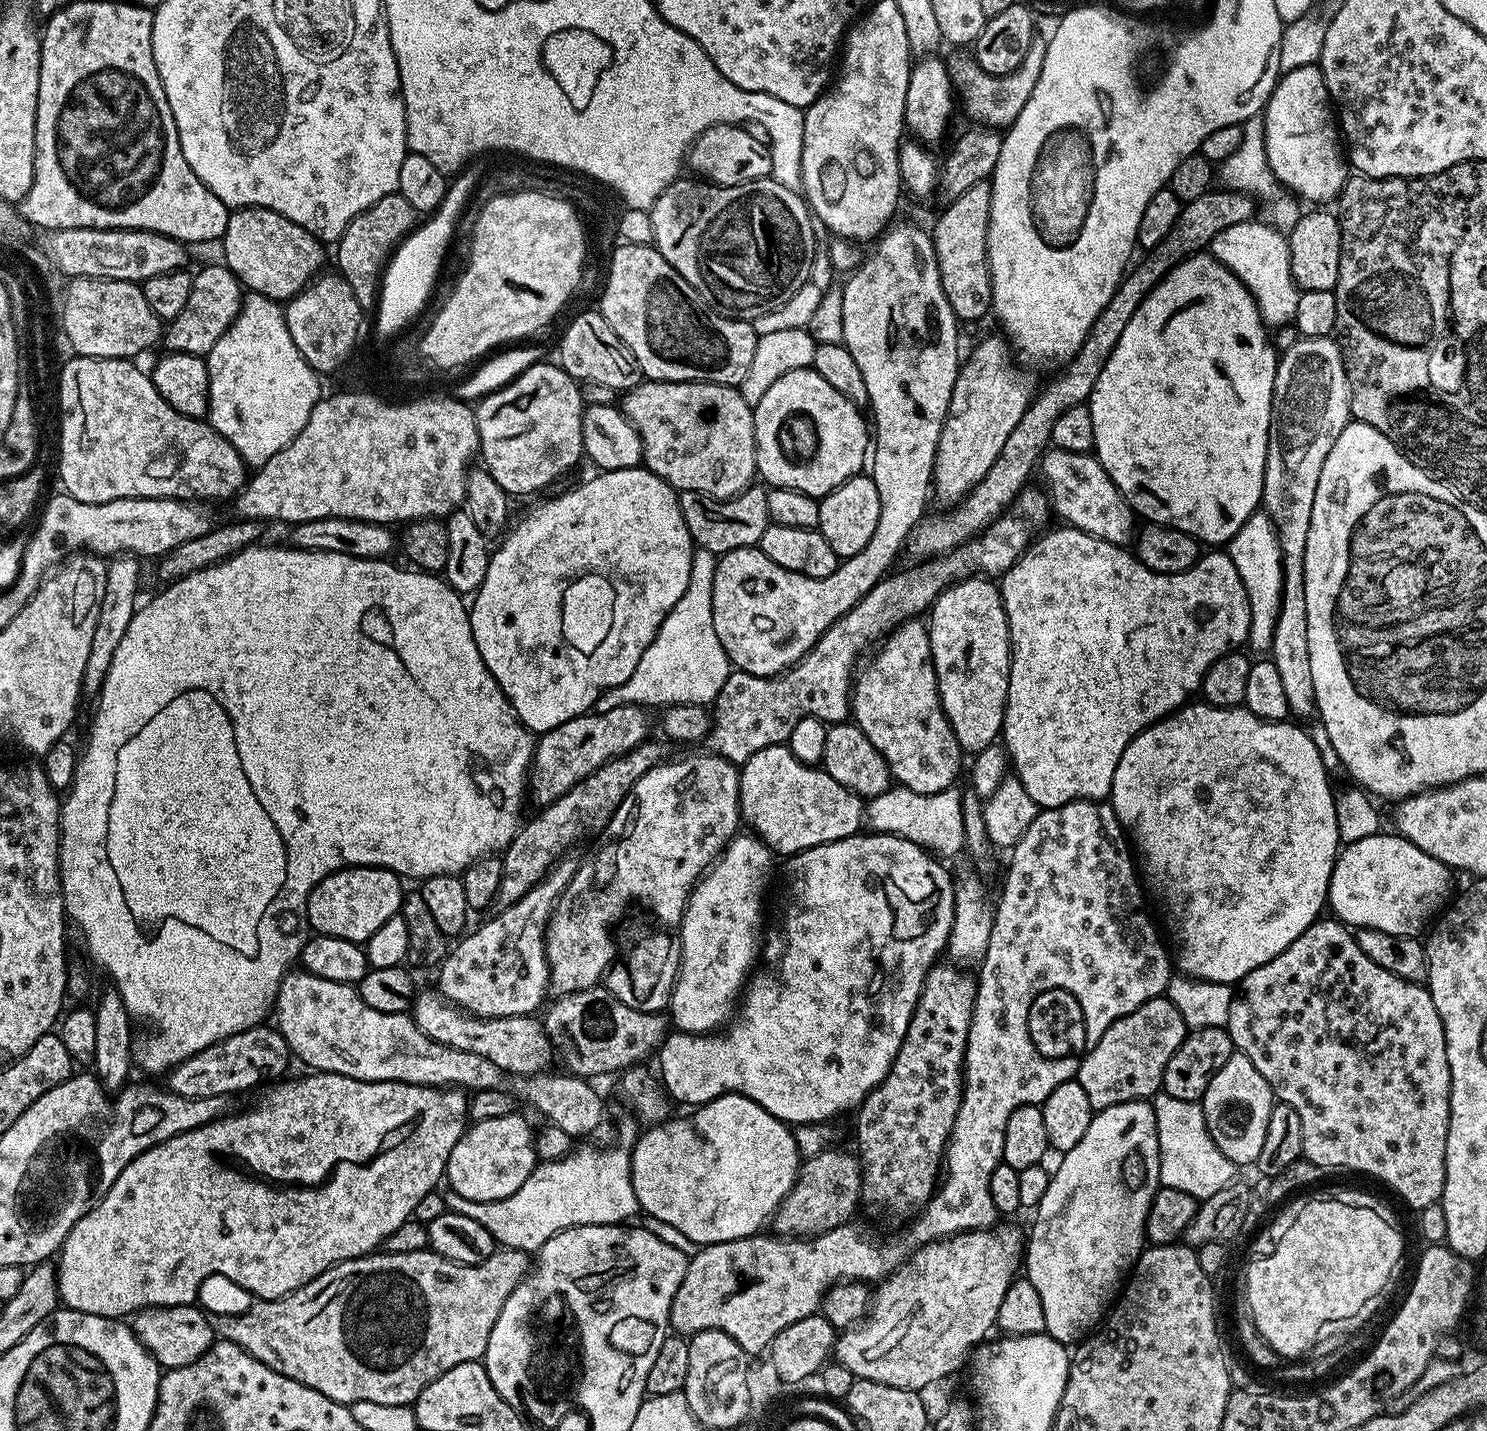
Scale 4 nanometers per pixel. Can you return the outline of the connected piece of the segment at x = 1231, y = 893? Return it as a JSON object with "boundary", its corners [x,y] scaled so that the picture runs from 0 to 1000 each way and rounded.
{"boundary":[[[800,491],[797,492],[796,494],[792,495],[787,500],[783,500],[782,503],[777,506],[773,506],[771,509],[769,509],[769,510],[761,516],[760,521],[757,521],[755,530],[752,530],[752,538],[749,538],[749,546],[748,547],[746,561],[749,566],[749,569],[752,572],[752,574],[756,578],[763,597],[765,599],[765,609],[768,613],[769,620],[771,621],[771,625],[774,627],[774,628],[775,626],[777,628],[777,632],[780,634],[780,637],[783,639],[783,644],[785,645],[785,651],[788,653],[789,657],[789,660],[787,660],[787,662],[790,666],[790,676],[793,677],[796,681],[802,682],[804,685],[813,685],[814,686],[822,686],[822,688],[831,688],[832,686],[836,685],[838,681],[841,681],[841,678],[843,678],[846,675],[854,672],[854,669],[862,667],[862,664],[865,664],[865,661],[868,661],[868,658],[870,658],[881,646],[888,642],[890,637],[888,637],[891,637],[893,630],[894,614],[896,613],[896,609],[898,604],[899,597],[902,592],[900,583],[899,572],[898,571],[898,556],[897,556],[897,553],[896,553],[895,549],[893,549],[894,537],[889,532],[886,521],[884,521],[882,515],[879,511],[876,512],[873,507],[869,506],[872,505],[849,503],[836,493],[833,495],[820,495],[812,491],[806,491],[807,492]]]}

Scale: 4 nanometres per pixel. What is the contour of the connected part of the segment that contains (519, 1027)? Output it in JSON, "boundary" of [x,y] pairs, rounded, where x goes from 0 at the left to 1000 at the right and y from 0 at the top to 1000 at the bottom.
{"boundary":[[[291,692],[283,693],[280,695],[276,709],[290,727],[297,728],[305,734],[316,734],[319,737],[324,737],[330,739],[330,742],[332,742],[332,745],[335,745],[339,751],[354,752],[365,750],[369,746],[368,744],[373,741],[373,733],[366,721],[365,715],[358,709],[338,711],[318,710],[317,707],[307,704],[297,696],[295,693]]]}

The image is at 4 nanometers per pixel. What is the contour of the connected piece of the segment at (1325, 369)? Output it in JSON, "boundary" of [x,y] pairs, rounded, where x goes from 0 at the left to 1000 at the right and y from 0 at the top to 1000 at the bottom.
{"boundary":[[[896,235],[872,236],[858,252],[849,355],[861,374],[863,396],[863,417],[857,437],[854,461],[859,465],[866,497],[870,501],[885,498],[884,473],[881,471],[881,446],[878,446],[878,373],[881,373],[881,358],[884,357],[884,345],[889,332],[889,323],[892,323],[892,317],[894,317],[897,309],[900,309],[900,303],[908,296],[909,277],[904,247]]]}

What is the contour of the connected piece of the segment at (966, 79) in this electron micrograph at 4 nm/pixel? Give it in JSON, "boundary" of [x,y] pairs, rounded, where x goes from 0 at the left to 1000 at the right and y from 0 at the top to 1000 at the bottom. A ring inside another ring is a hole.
{"boundary":[[[698,24],[693,29],[693,35],[690,35],[690,41],[687,41],[687,46],[685,49],[679,49],[679,52],[663,52],[660,46],[658,46],[656,38],[646,39],[640,43],[641,62],[644,65],[644,73],[648,75],[650,80],[656,88],[677,90],[687,80],[687,74],[690,74],[693,66],[695,66],[695,59],[698,58],[698,52],[701,52],[701,43],[703,43],[704,27]]]}

